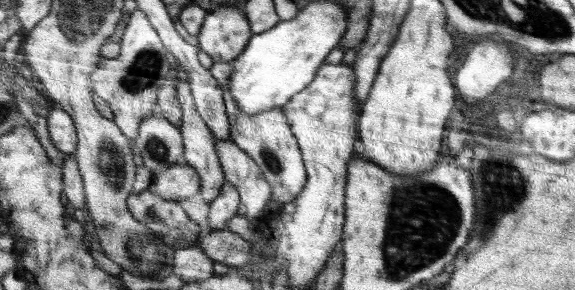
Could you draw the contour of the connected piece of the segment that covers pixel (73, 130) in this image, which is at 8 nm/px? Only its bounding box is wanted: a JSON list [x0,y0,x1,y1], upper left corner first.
[47,105,78,154]

